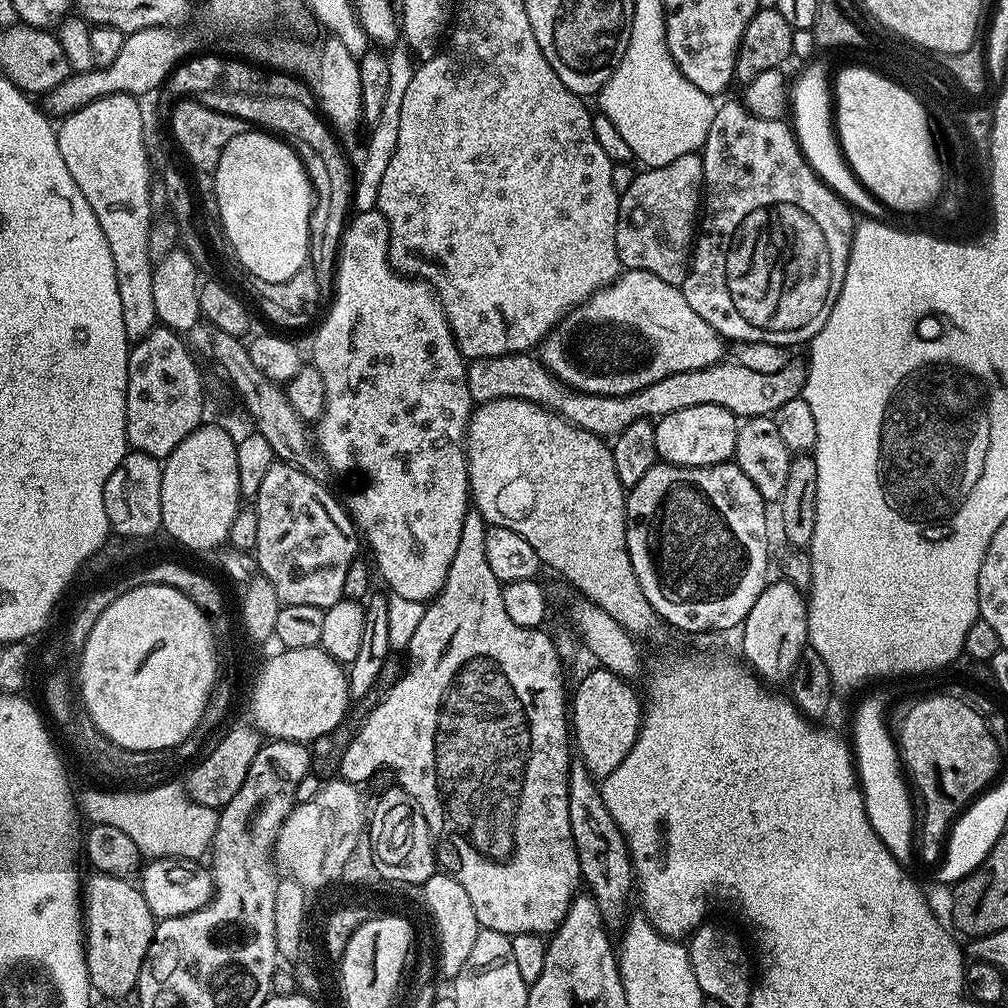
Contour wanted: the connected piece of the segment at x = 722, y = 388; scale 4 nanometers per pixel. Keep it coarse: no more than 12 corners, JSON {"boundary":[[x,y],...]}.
{"boundary":[[532,354],[468,364],[477,405],[528,400],[601,438],[690,406],[772,416],[804,391],[796,364],[721,362],[629,396],[565,384]]}

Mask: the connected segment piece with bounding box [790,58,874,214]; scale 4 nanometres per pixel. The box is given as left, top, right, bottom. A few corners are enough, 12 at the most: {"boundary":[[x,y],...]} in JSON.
{"boundary":[[805,63],[790,84],[804,157],[853,209],[874,201],[860,171],[838,156],[828,126],[833,65]]}

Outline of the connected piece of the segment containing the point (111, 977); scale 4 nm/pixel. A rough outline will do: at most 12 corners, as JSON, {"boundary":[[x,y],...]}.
{"boundary":[[82,884],[88,983],[119,1002],[136,991],[157,919],[139,887]]}

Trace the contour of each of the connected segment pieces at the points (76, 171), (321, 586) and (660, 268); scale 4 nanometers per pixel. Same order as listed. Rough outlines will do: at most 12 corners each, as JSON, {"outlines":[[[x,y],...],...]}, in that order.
{"outlines":[[[141,101],[59,121],[62,162],[110,246],[132,342],[158,324]],[[295,463],[254,507],[281,605],[329,608],[362,548],[347,507]],[[704,157],[637,171],[620,194],[621,265],[682,286]]]}

